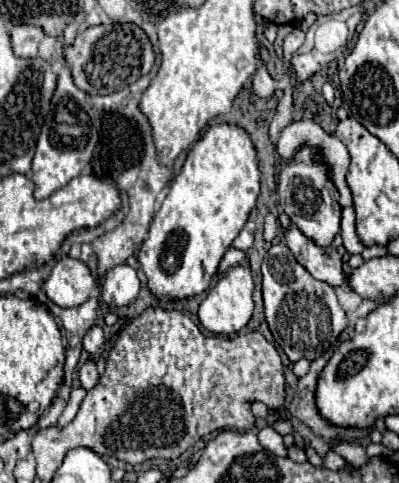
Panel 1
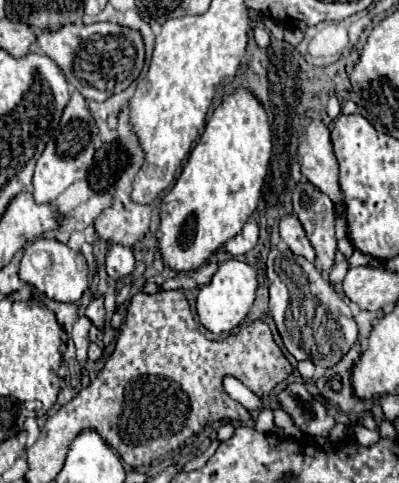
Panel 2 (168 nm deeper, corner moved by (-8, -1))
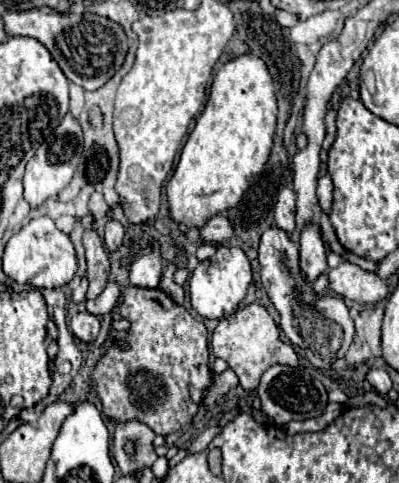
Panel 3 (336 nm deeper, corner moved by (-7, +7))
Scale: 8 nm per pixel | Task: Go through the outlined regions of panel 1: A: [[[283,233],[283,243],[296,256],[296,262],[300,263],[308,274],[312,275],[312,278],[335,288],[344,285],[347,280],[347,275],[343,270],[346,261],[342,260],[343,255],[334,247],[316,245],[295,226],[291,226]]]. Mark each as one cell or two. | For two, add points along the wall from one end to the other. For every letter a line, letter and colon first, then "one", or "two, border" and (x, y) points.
A: one

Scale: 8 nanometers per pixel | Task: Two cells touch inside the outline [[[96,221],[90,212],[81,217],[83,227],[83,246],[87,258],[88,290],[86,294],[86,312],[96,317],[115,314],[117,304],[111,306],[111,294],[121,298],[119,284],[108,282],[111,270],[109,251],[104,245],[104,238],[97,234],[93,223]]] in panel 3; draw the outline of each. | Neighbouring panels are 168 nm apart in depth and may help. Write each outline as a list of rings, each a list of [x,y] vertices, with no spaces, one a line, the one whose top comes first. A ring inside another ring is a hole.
[[[90,212],[81,217],[83,227],[83,246],[85,246],[85,257],[87,258],[88,290],[87,300],[93,300],[100,296],[109,280],[111,270],[109,251],[104,245],[104,238],[97,234],[93,223],[96,221]]]
[[[108,282],[100,296],[96,296],[93,300],[86,300],[85,311],[96,317],[108,316],[111,313],[115,314],[117,304],[114,303],[114,306],[111,306],[111,294],[117,296],[117,299],[121,298],[119,284],[117,282]]]

